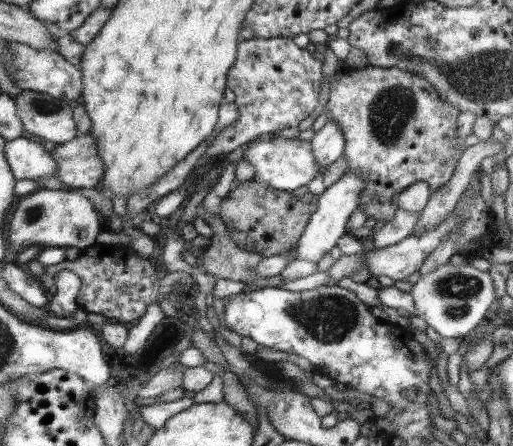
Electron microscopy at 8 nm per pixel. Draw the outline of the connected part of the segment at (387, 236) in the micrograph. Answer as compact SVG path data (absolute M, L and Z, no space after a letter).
M396 209L396 214L391 218L378 232L373 234L373 249L382 249L394 244L399 240L410 236L413 226L417 223L421 210L419 212L405 212Z

